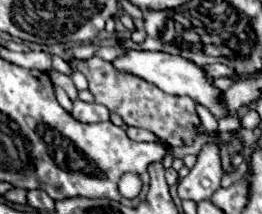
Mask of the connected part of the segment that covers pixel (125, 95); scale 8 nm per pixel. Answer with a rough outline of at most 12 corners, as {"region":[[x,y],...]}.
{"region":[[76,62],[94,102],[170,146],[192,144],[194,100]]}

